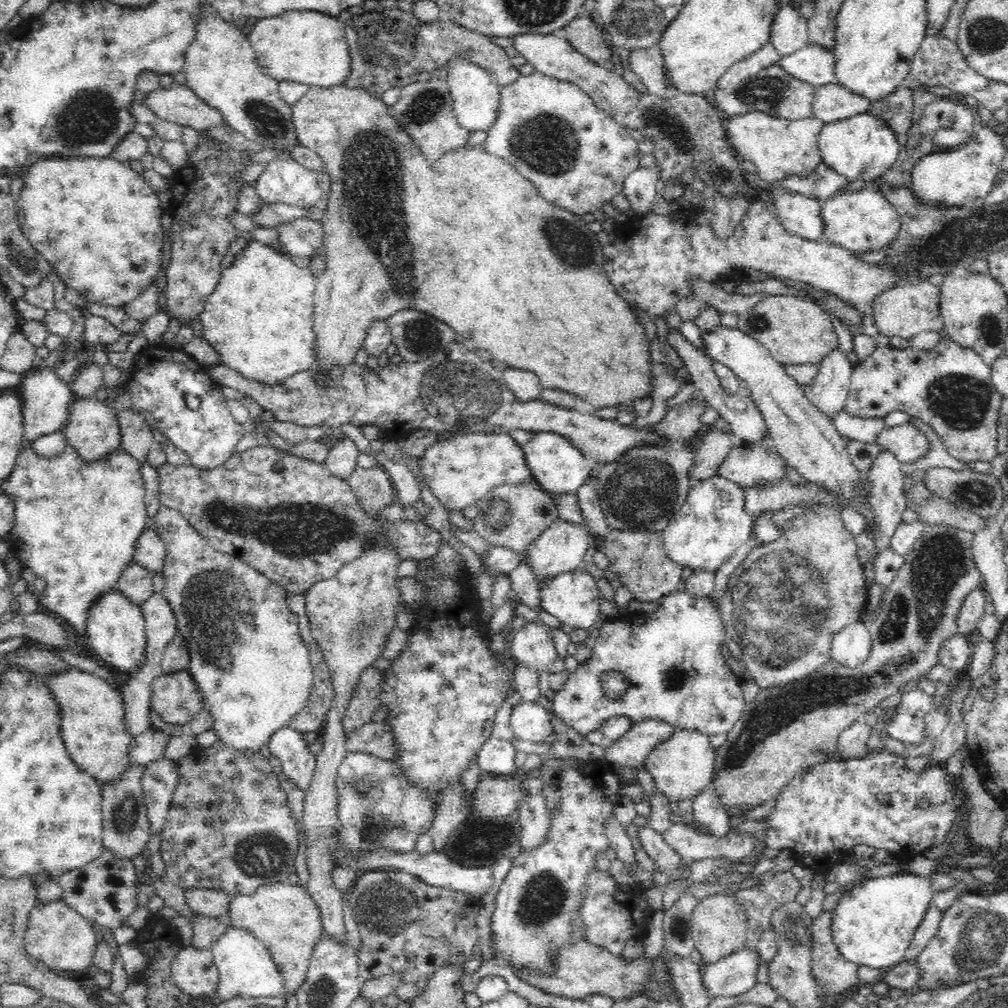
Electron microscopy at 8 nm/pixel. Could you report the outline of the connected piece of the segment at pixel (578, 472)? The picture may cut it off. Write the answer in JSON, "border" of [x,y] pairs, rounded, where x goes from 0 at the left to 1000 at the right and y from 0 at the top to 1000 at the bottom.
{"border":[[[529,430],[529,435],[517,444],[528,478],[549,491],[571,489],[573,484],[579,480],[579,476],[586,470],[587,462],[581,458],[577,448],[560,433],[553,430]]]}

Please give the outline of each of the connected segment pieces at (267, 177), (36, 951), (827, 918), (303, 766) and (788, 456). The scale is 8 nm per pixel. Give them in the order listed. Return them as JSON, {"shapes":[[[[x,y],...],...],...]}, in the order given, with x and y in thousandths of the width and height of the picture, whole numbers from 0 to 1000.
{"shapes":[[[[292,157],[272,158],[254,180],[253,189],[266,203],[282,201],[306,206],[323,195],[314,174]]],[[[63,894],[47,898],[37,896],[32,903],[23,931],[27,945],[54,965],[90,963],[97,931],[94,925],[96,920]]],[[[825,904],[813,906],[805,922],[804,967],[816,991],[852,977],[852,957],[839,952],[825,935],[825,907]]],[[[282,721],[268,733],[267,744],[280,759],[280,767],[304,786],[312,774],[316,748],[308,745],[310,731]]],[[[710,321],[708,325],[695,329],[695,335],[699,350],[709,361],[724,366],[734,378],[742,381],[742,392],[758,416],[762,438],[768,448],[798,474],[828,488],[834,486],[841,492],[853,468],[845,461],[828,421],[806,402],[798,390],[798,383],[780,371],[779,363],[766,353],[760,343],[732,324]]]]}

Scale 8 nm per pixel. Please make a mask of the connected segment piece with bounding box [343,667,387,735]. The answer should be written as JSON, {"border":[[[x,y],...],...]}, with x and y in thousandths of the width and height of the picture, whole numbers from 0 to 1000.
{"border":[[[365,662],[358,671],[353,688],[341,712],[342,727],[349,729],[362,718],[371,716],[375,702],[380,699],[378,688],[384,676],[383,666]]]}

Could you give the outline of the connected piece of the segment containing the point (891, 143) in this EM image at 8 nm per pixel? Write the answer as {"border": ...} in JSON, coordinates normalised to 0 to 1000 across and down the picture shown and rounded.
{"border":[[[853,111],[829,121],[818,122],[812,134],[818,165],[843,179],[862,180],[883,171],[893,155],[897,138],[874,115]]]}

